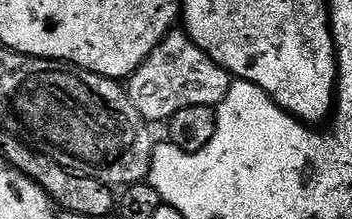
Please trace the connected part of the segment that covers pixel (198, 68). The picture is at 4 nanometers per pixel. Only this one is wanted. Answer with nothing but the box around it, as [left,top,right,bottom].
[127,29,231,125]

